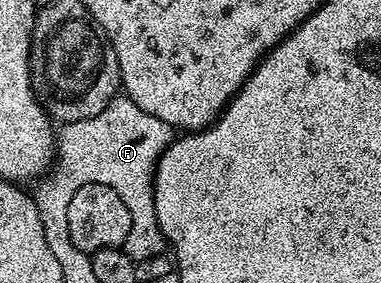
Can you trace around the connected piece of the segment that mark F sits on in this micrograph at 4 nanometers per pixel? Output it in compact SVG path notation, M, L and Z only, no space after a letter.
M117 94L102 114L64 124L61 129L56 137L54 163L47 175L35 185L34 191L36 209L46 234L46 246L52 244L52 228L68 228L66 206L70 206L75 191L83 185L100 184L110 186L130 213L130 234L122 245L125 254L136 264L146 258L163 255L167 240L157 224L153 184L160 156L172 145L174 130L162 122L162 118L146 114L142 106L123 94Z

